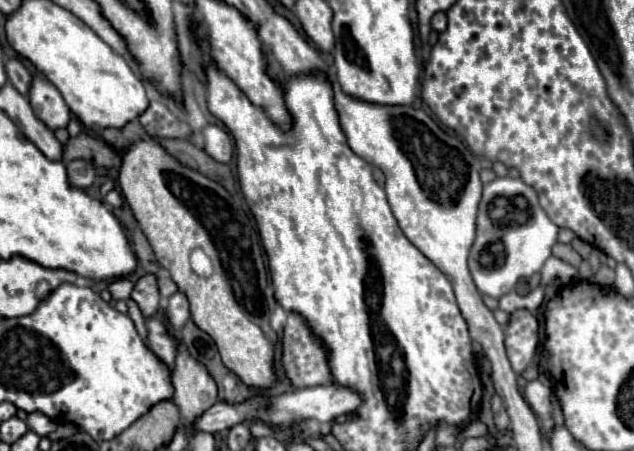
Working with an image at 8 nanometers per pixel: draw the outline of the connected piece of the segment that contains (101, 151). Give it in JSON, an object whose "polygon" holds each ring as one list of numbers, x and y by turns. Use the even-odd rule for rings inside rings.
{"polygon":[[80,133,78,137,70,137,62,151,62,161,72,159,86,159,96,167,118,167,120,157,114,149,110,149,104,141,88,137,86,133]]}

